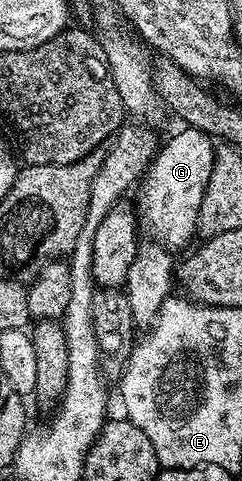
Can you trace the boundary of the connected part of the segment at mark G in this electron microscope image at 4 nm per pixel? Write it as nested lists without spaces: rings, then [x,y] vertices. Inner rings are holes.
[[[183,126],[163,147],[157,150],[141,180],[142,196],[136,199],[136,210],[141,222],[150,226],[149,238],[167,249],[186,247],[198,230],[198,210],[204,201],[204,189],[208,177],[212,177],[212,165],[216,143],[211,136],[195,127]]]

